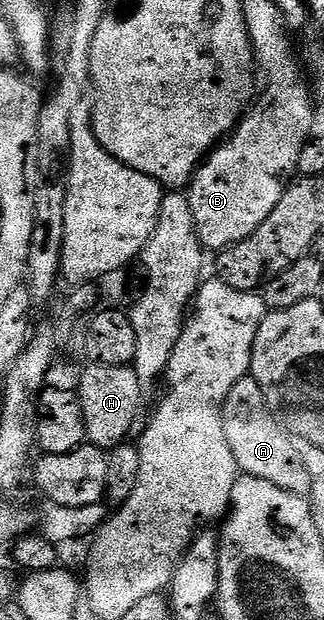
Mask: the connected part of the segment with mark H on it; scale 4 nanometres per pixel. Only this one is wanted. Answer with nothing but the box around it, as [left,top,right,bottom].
[78,364,146,452]

